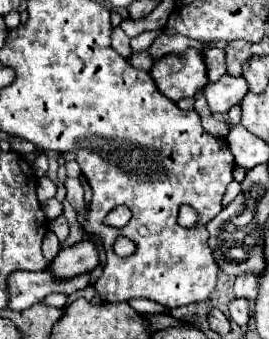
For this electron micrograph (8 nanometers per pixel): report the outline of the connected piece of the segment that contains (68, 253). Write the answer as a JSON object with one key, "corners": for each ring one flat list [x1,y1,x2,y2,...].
{"corners":[[83,238,81,242,59,250,55,260,49,264,49,270,57,274,57,278,77,276,81,272,91,272,99,264,99,248,93,240]]}

